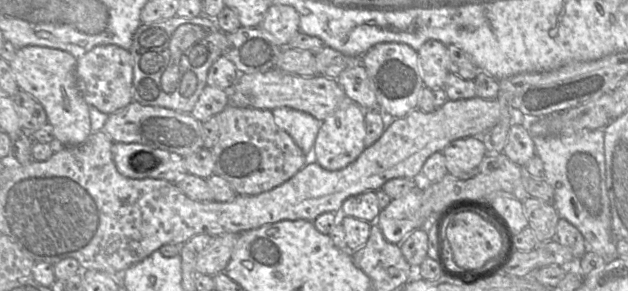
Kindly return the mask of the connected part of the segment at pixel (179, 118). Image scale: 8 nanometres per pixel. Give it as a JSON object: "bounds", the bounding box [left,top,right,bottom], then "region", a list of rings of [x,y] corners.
{"bounds":[103,101,204,157],"region":[[[134,101],[110,114],[103,131],[114,142],[145,144],[182,157],[204,148],[202,122],[195,119],[191,113],[182,113],[160,106],[145,106]]]}

